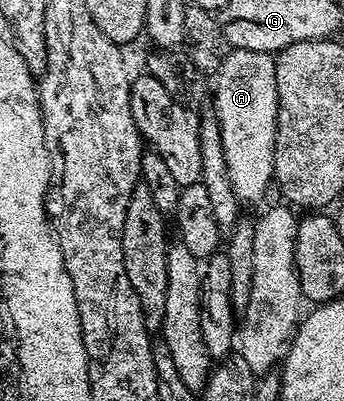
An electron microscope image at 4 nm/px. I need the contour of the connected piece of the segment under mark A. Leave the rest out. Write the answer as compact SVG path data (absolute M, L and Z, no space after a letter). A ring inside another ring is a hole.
M231 49L230 55L222 62L222 67L216 72L218 78L214 82L214 107L212 113L218 119L220 140L224 146L224 160L228 164L228 176L232 180L232 188L236 192L239 203L258 202L266 194L266 189L271 189L274 182L274 145L276 144L276 120L278 119L278 93L276 92L276 68L274 67L275 55L273 53L252 52L251 50Z

